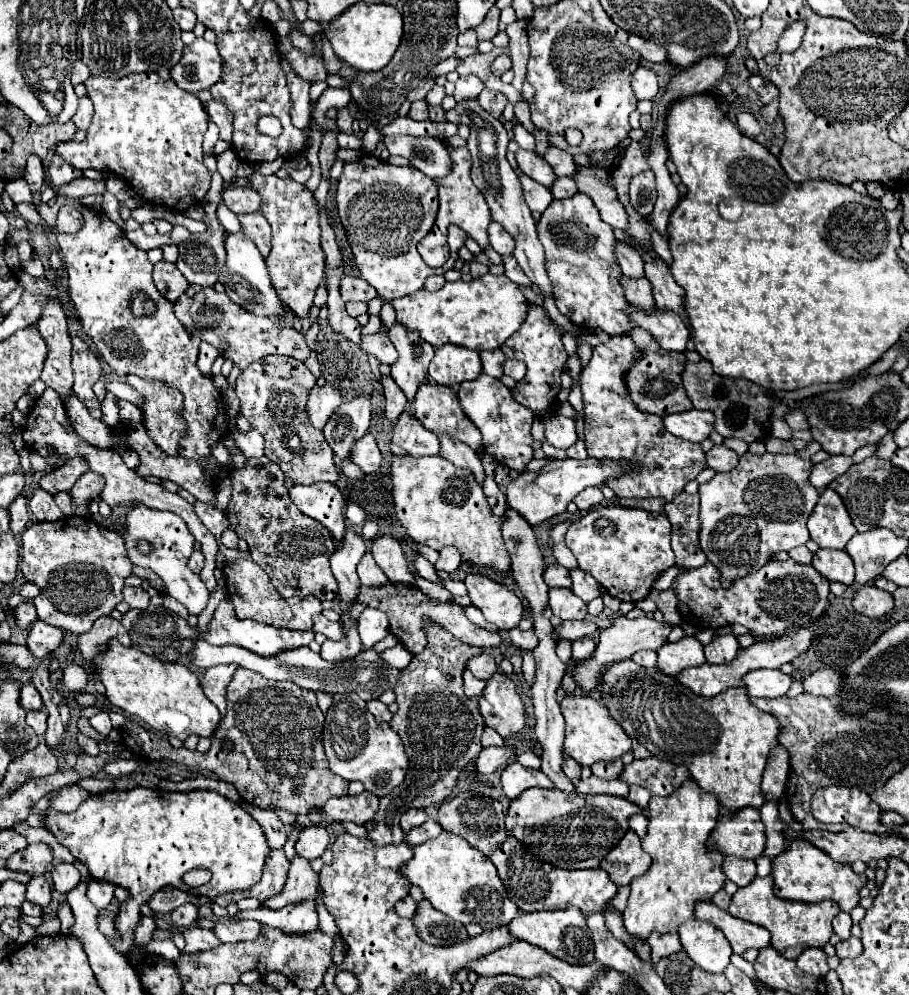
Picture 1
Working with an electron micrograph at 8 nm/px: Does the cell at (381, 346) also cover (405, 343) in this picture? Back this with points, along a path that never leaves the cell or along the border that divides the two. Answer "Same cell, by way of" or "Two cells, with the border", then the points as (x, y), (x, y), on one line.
Two cells, with the border (387, 334), (388, 338), (392, 341), (392, 344), (394, 344), (399, 354), (396, 363), (392, 364), (391, 366)

